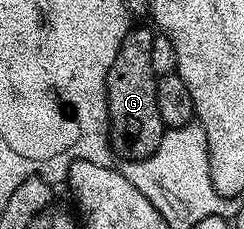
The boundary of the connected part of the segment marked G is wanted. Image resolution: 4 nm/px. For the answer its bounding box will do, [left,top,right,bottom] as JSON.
[107,25,165,160]

